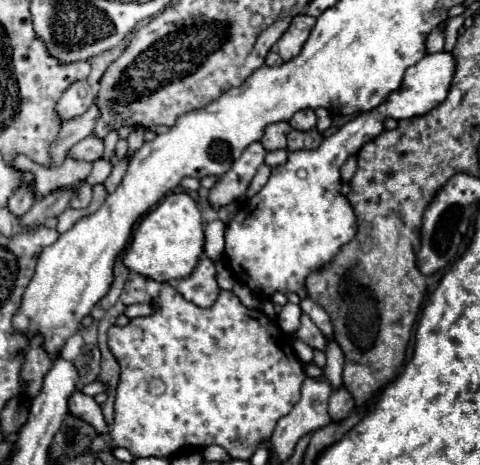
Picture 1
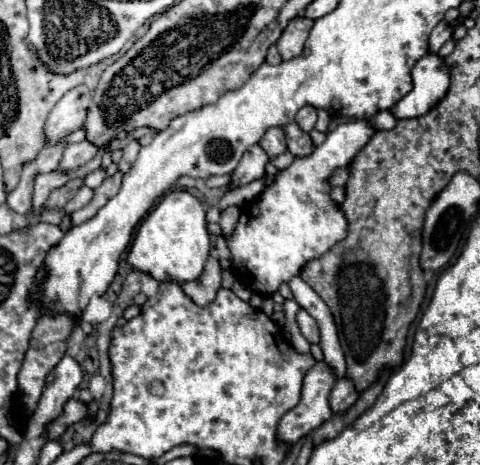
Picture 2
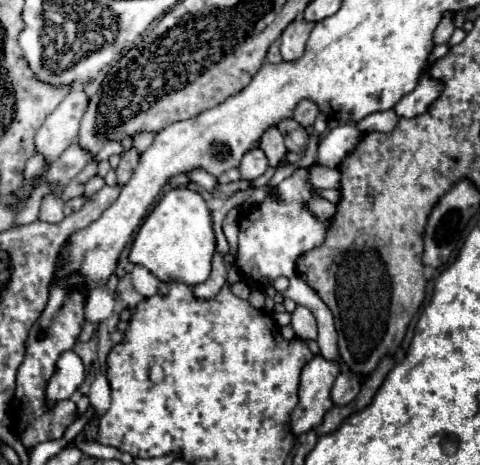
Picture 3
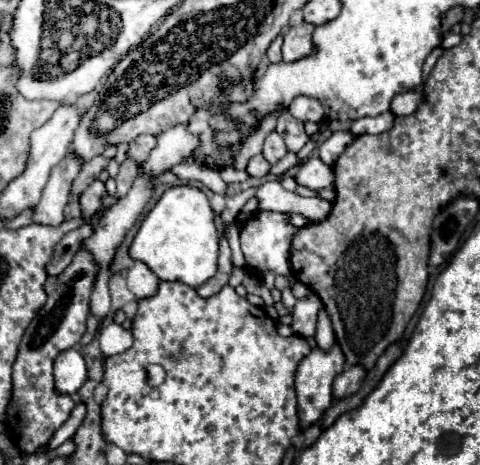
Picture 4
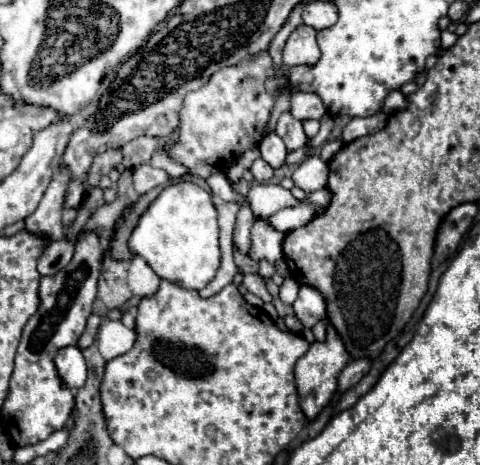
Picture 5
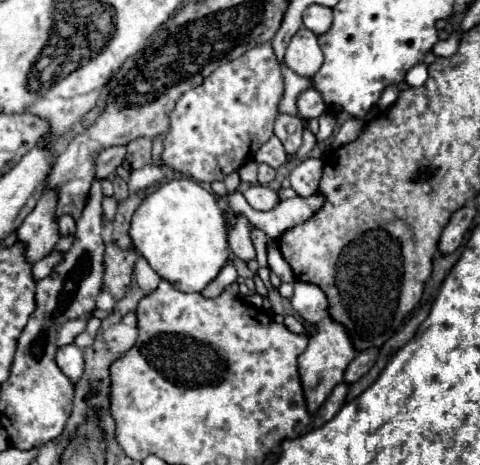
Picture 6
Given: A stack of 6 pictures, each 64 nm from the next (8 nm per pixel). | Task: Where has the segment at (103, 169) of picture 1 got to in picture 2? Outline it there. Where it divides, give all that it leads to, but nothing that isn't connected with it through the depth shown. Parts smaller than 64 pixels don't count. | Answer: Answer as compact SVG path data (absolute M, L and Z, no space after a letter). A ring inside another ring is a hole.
M94 170L94 172L90 172L90 174L84 178L84 184L86 184L88 188L96 190L96 188L104 182L104 178L106 178L106 172L104 172L104 170Z

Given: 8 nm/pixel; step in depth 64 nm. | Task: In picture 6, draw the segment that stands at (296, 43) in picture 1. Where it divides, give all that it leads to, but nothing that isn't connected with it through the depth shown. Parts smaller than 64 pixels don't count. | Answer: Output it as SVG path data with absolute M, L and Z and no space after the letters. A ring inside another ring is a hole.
M300 28L296 36L292 36L290 40L284 60L296 74L308 76L308 78L316 76L316 72L324 62L316 34L308 28Z

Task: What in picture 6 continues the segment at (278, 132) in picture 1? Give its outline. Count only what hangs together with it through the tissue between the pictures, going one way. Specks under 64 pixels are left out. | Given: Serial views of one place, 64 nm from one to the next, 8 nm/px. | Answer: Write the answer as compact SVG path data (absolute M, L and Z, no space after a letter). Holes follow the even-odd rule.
M272 136L258 152L256 152L256 160L264 162L272 168L280 168L286 162L286 152L284 146L280 144L280 140L276 136Z

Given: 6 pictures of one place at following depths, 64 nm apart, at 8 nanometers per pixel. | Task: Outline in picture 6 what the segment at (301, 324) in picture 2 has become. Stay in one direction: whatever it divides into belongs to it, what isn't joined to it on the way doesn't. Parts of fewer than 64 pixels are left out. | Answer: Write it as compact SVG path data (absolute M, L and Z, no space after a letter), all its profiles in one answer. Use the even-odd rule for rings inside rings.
M294 282L294 294L290 298L292 308L310 324L318 324L328 316L328 300L316 284Z

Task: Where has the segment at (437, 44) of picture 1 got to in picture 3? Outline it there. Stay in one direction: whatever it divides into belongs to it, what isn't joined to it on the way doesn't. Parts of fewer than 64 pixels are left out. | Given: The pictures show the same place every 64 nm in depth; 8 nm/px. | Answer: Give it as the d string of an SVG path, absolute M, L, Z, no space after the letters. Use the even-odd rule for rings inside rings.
M444 16L444 18L440 20L436 32L434 32L436 44L446 44L448 38L452 36L452 32L454 32L454 18L452 18L452 16Z

